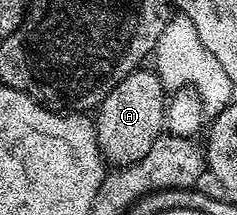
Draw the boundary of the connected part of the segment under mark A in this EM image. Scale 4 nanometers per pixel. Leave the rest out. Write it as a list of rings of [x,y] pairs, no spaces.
[[[155,70],[131,71],[94,111],[96,140],[105,160],[117,168],[142,161],[166,127],[166,88]]]

